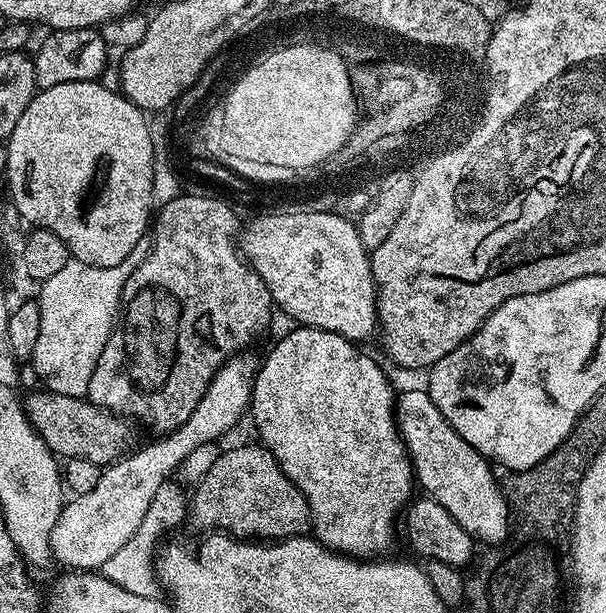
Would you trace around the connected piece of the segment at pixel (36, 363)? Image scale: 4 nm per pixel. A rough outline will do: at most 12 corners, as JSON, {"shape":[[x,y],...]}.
{"shape":[[149,255],[71,260],[40,283],[31,359],[44,389],[84,399],[121,293]]}

